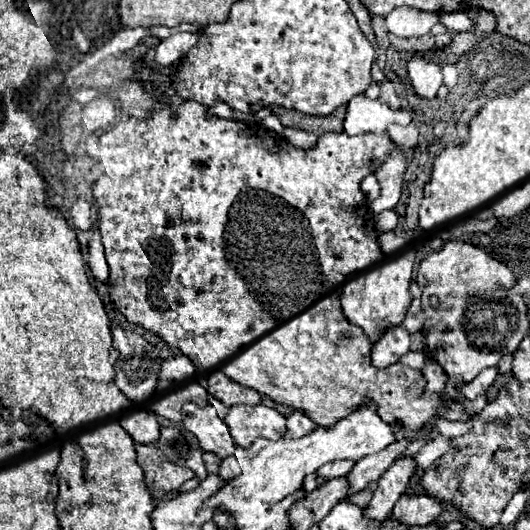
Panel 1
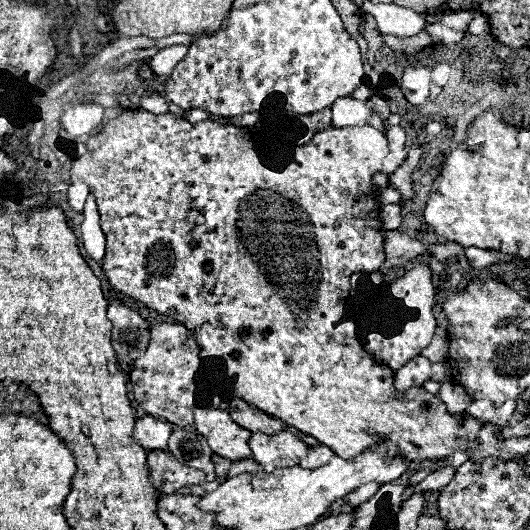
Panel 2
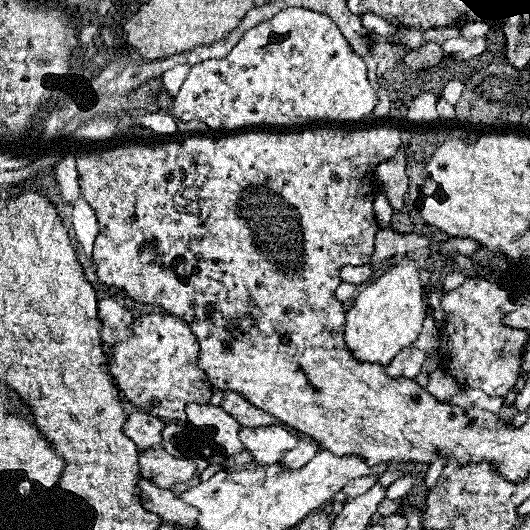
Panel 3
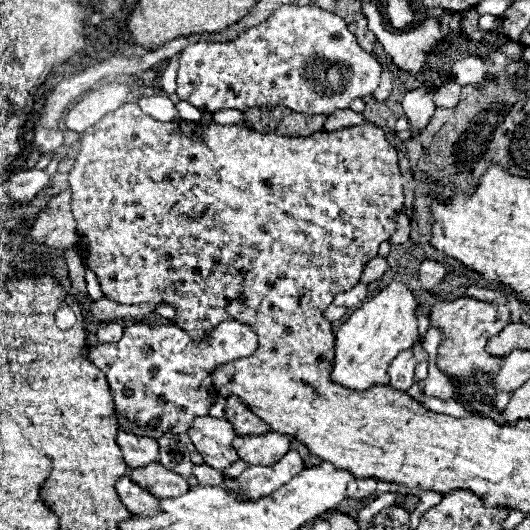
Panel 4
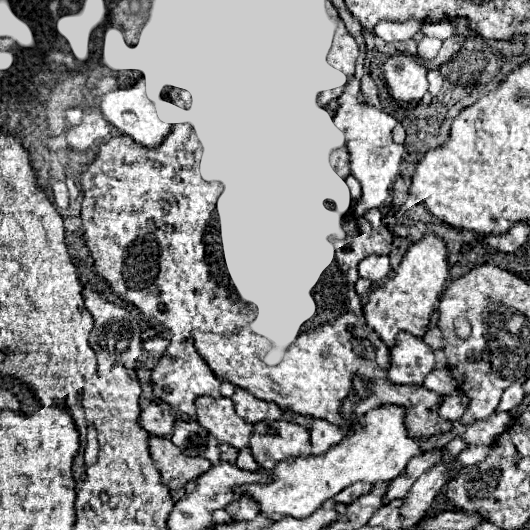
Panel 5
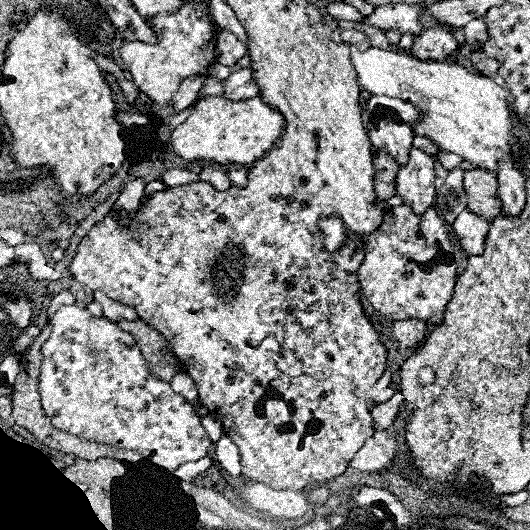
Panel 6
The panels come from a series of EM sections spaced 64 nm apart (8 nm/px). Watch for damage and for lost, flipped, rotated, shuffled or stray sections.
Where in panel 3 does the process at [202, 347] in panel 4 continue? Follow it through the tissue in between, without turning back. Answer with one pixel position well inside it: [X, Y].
[157, 368]

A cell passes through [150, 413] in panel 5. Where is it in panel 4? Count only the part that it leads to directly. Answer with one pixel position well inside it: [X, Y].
[138, 452]

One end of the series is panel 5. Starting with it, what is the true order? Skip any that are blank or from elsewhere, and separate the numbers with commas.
5, 1, 2, 3, 6, 4

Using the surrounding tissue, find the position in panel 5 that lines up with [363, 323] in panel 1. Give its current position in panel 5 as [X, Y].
[385, 340]

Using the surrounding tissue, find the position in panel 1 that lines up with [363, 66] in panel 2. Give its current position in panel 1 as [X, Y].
[374, 68]

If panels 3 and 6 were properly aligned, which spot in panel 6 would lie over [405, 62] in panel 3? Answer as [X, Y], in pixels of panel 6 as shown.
[16, 314]

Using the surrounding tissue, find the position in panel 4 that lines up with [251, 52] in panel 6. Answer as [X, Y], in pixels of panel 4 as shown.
[422, 402]

